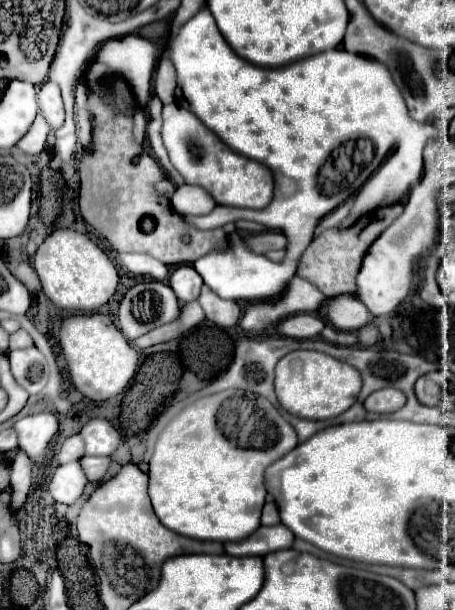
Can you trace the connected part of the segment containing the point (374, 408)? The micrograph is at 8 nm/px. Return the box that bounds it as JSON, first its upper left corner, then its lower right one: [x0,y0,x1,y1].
[364,389,406,415]

